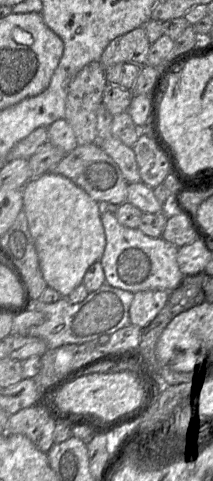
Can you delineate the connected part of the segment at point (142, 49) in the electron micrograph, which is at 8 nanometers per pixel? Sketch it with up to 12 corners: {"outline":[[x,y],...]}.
{"outline":[[144,27],[113,39],[101,55],[104,68],[144,66],[150,47]]}

